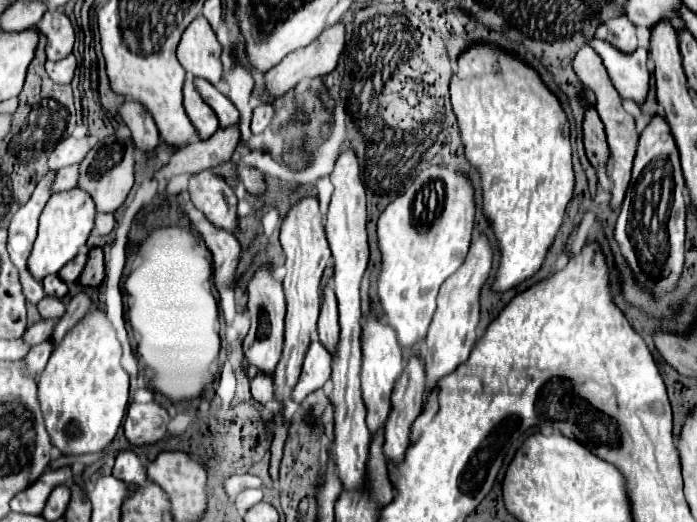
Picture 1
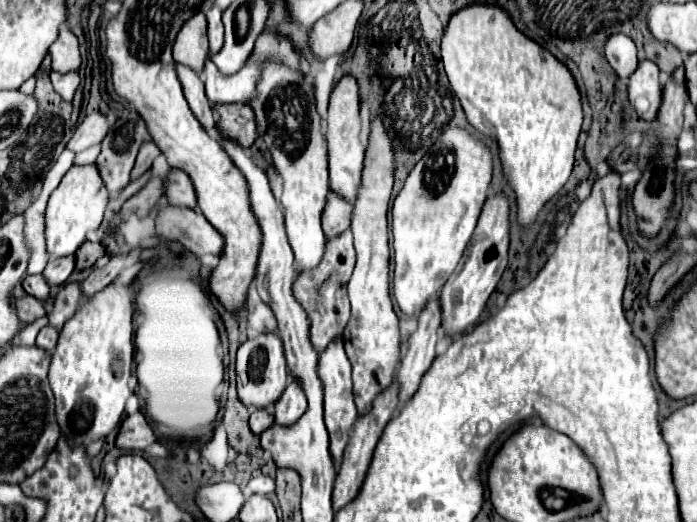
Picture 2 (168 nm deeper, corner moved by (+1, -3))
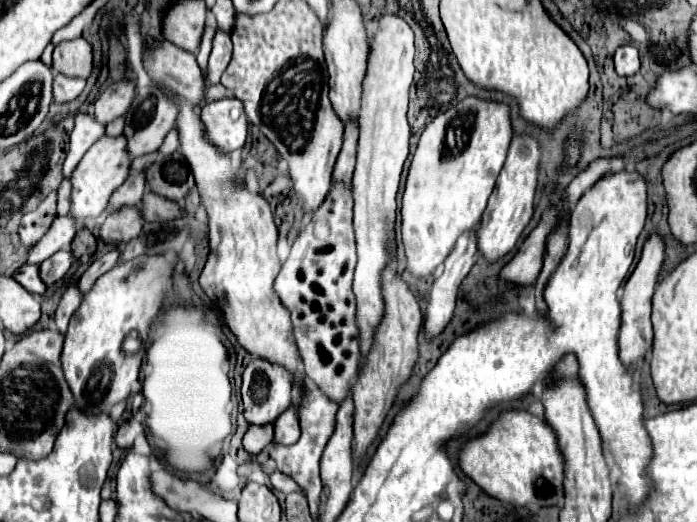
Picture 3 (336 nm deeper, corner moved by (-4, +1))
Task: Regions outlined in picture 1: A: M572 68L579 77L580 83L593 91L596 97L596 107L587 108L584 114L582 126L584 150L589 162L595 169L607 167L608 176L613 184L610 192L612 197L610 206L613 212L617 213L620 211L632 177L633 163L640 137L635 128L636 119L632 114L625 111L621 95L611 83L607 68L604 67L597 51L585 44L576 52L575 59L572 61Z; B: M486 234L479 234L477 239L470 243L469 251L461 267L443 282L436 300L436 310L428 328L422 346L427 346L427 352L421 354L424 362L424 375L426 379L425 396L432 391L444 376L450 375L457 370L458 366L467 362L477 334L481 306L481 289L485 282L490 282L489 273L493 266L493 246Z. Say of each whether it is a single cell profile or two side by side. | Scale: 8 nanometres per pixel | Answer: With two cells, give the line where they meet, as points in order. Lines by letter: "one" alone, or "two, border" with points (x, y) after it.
A: two, border (596, 107), (595, 110), (602, 122), (609, 149), (607, 167)
B: one

